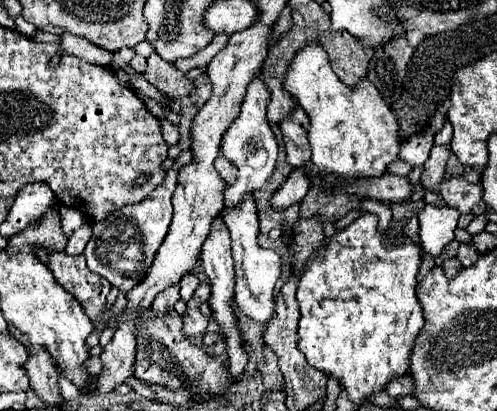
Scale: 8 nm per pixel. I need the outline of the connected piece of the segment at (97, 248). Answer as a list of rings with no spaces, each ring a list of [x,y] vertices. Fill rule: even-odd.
[[[185,150],[173,164],[171,170],[167,170],[165,182],[161,184],[161,188],[157,190],[157,194],[145,198],[139,204],[133,206],[125,206],[117,212],[113,212],[111,216],[107,216],[105,220],[93,224],[93,236],[85,246],[83,256],[87,258],[87,268],[99,276],[103,276],[105,280],[109,280],[111,286],[115,286],[121,292],[131,290],[133,286],[137,286],[149,272],[153,258],[157,254],[157,248],[161,246],[161,240],[165,238],[169,224],[171,224],[171,216],[173,216],[173,192],[175,192],[175,184],[177,184],[177,174],[179,170],[189,162],[191,152]]]

